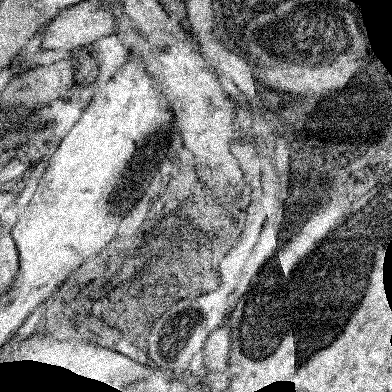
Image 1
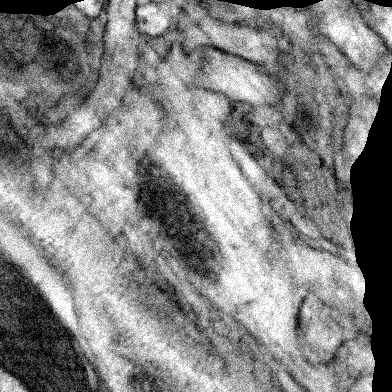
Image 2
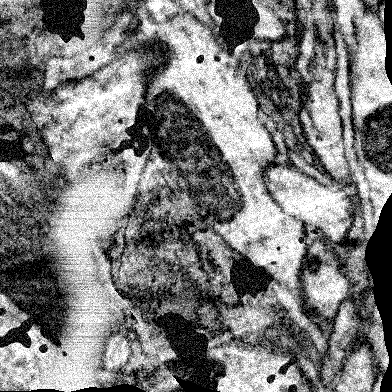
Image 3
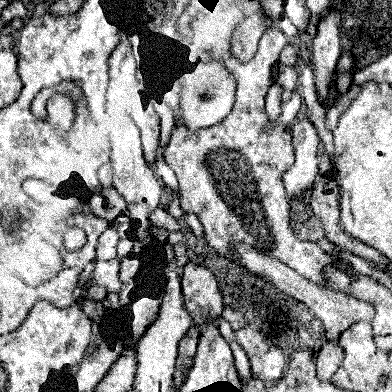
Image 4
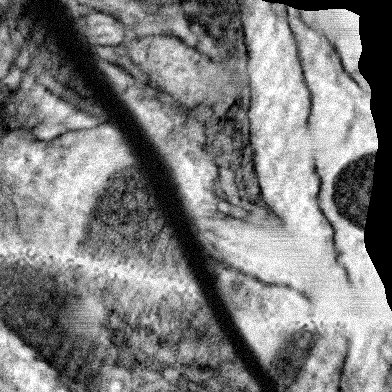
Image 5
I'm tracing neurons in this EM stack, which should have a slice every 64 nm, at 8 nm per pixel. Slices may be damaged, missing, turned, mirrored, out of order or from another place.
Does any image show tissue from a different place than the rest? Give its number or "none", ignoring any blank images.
4

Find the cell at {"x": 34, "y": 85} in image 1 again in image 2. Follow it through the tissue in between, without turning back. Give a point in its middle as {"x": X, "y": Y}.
{"x": 272, "y": 138}

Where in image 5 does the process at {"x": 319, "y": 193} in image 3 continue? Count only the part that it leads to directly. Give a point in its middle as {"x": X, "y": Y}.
{"x": 250, "y": 248}

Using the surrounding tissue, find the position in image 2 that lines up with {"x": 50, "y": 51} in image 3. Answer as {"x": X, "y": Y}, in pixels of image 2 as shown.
{"x": 33, "y": 119}

